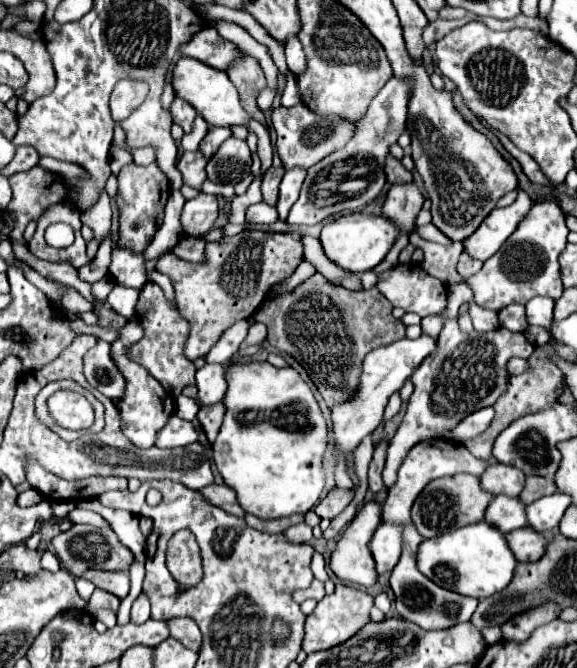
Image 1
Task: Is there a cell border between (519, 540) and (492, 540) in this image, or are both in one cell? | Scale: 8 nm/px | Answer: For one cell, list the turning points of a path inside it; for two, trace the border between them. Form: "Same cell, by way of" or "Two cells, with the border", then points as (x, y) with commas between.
Two cells, with the border (505, 535), (506, 542), (509, 544), (510, 550), (514, 553), (514, 558), (519, 563)

